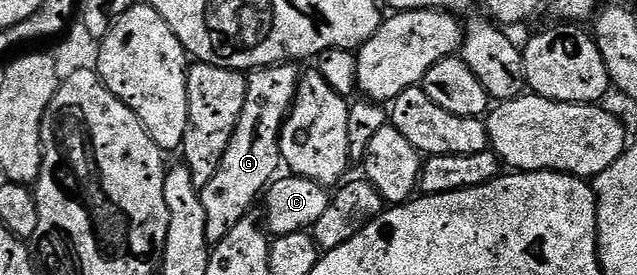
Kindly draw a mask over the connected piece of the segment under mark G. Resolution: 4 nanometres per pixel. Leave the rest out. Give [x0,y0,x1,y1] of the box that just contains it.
[200,64,301,244]

